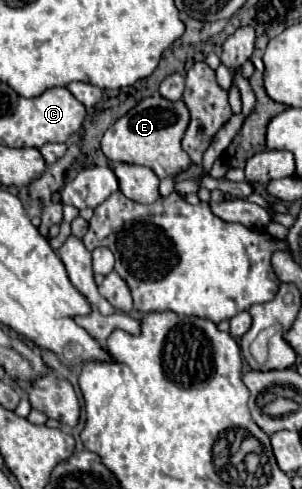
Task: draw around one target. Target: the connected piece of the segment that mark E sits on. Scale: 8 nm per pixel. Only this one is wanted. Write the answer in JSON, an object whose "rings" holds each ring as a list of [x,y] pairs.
{"rings":[[[161,95],[141,99],[129,113],[125,113],[113,127],[109,127],[101,139],[105,157],[113,163],[145,165],[155,171],[159,179],[175,177],[191,167],[189,155],[181,147],[183,133],[189,125],[189,111],[183,101],[169,101]]]}

